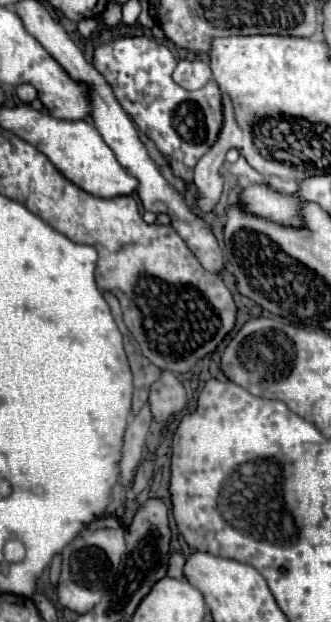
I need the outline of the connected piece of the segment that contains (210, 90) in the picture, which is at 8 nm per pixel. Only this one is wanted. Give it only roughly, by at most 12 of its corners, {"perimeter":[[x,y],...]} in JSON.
{"perimeter":[[144,35],[98,46],[130,74],[122,108],[190,182],[216,142],[216,82],[184,90],[172,50]]}

